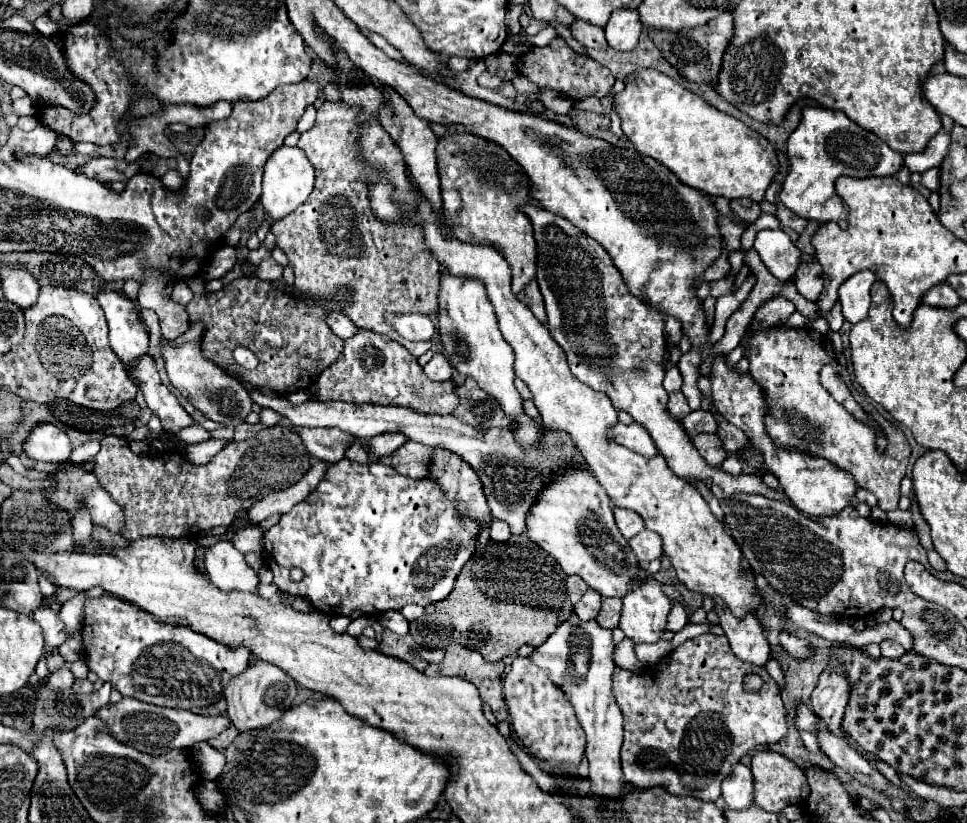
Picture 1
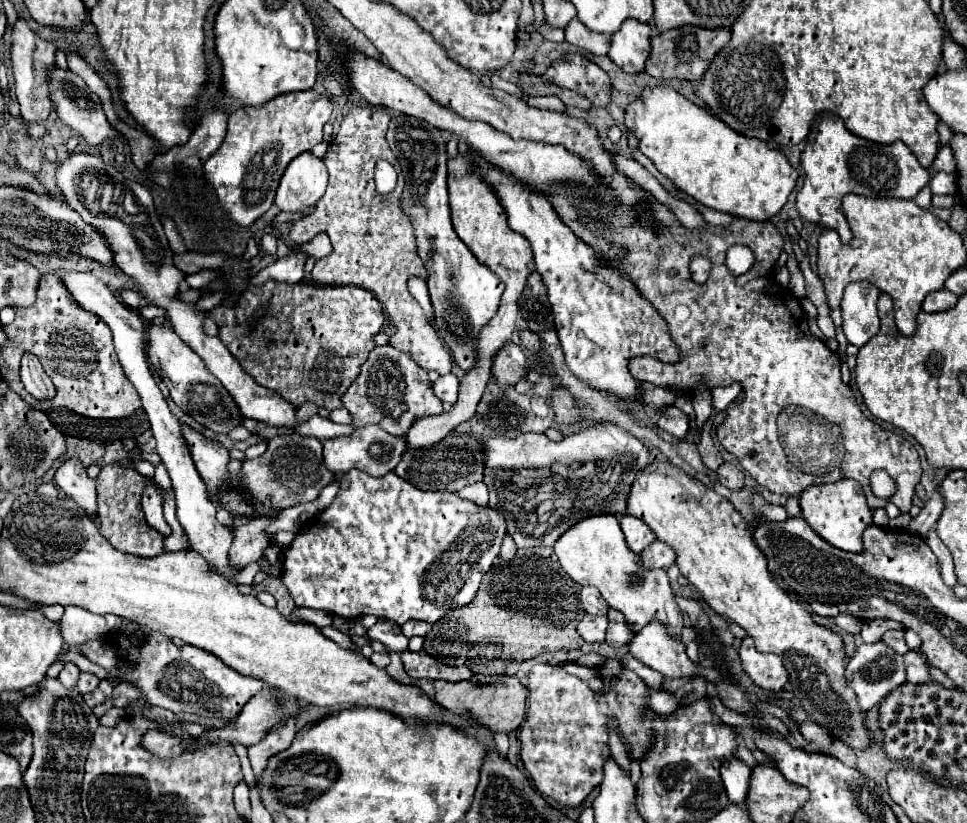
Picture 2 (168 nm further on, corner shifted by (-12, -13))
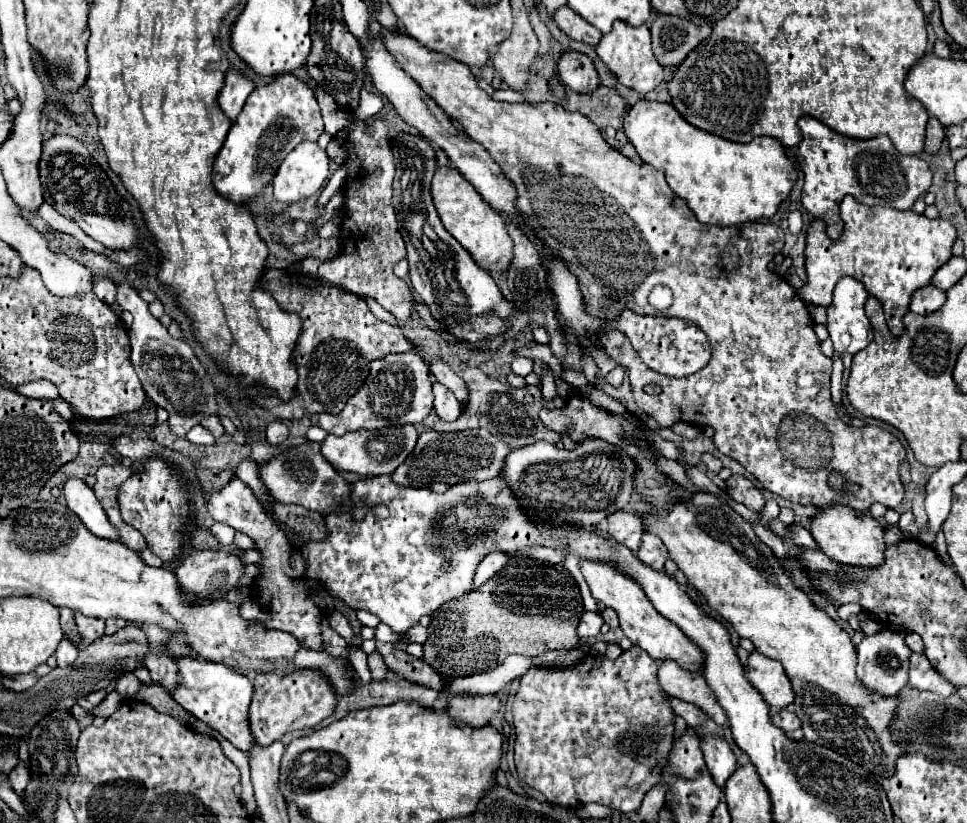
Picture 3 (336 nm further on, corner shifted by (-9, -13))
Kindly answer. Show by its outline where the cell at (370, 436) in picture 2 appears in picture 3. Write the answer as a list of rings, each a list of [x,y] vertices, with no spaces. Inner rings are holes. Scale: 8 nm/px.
[[[414,425],[386,427],[386,429],[358,429],[342,437],[328,435],[322,441],[322,455],[336,471],[352,471],[358,475],[390,475],[412,453],[418,433]]]

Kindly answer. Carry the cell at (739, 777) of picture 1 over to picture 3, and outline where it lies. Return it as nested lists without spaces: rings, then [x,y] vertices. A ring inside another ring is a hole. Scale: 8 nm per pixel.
[[[704,735],[702,737],[702,753],[708,765],[710,775],[714,777],[714,783],[724,789],[726,781],[730,779],[730,775],[736,771],[738,763],[736,763],[736,755],[732,753],[730,745],[724,739],[712,737],[712,735]]]

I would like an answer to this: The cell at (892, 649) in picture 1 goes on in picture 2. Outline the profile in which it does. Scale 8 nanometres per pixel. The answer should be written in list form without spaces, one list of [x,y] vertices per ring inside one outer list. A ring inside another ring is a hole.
[[[915,651],[905,653],[905,667],[907,667],[907,681],[909,683],[931,683],[929,665],[921,659]]]

